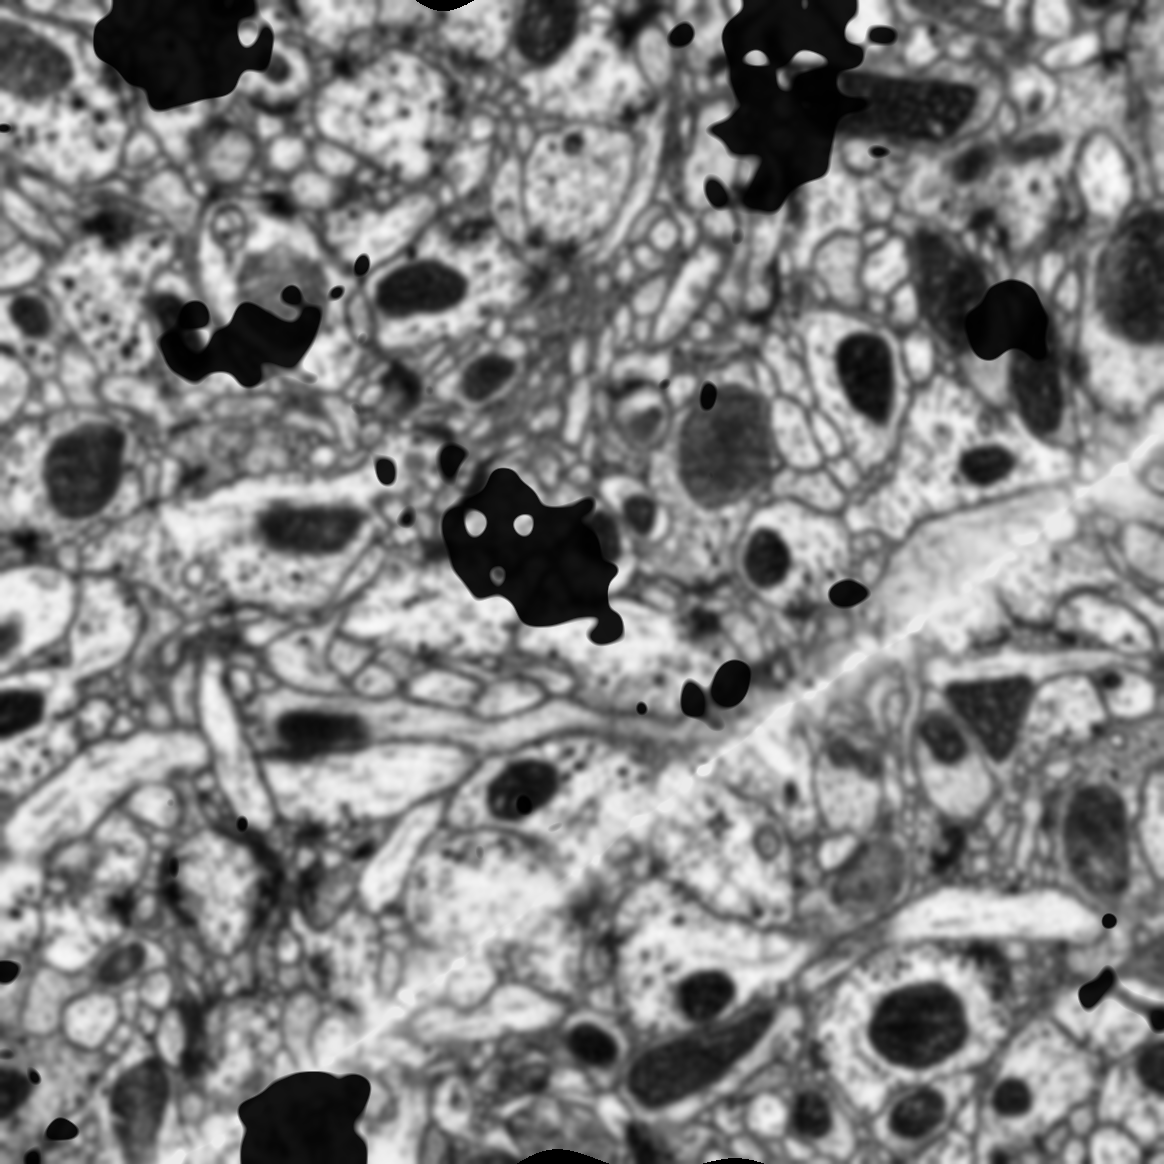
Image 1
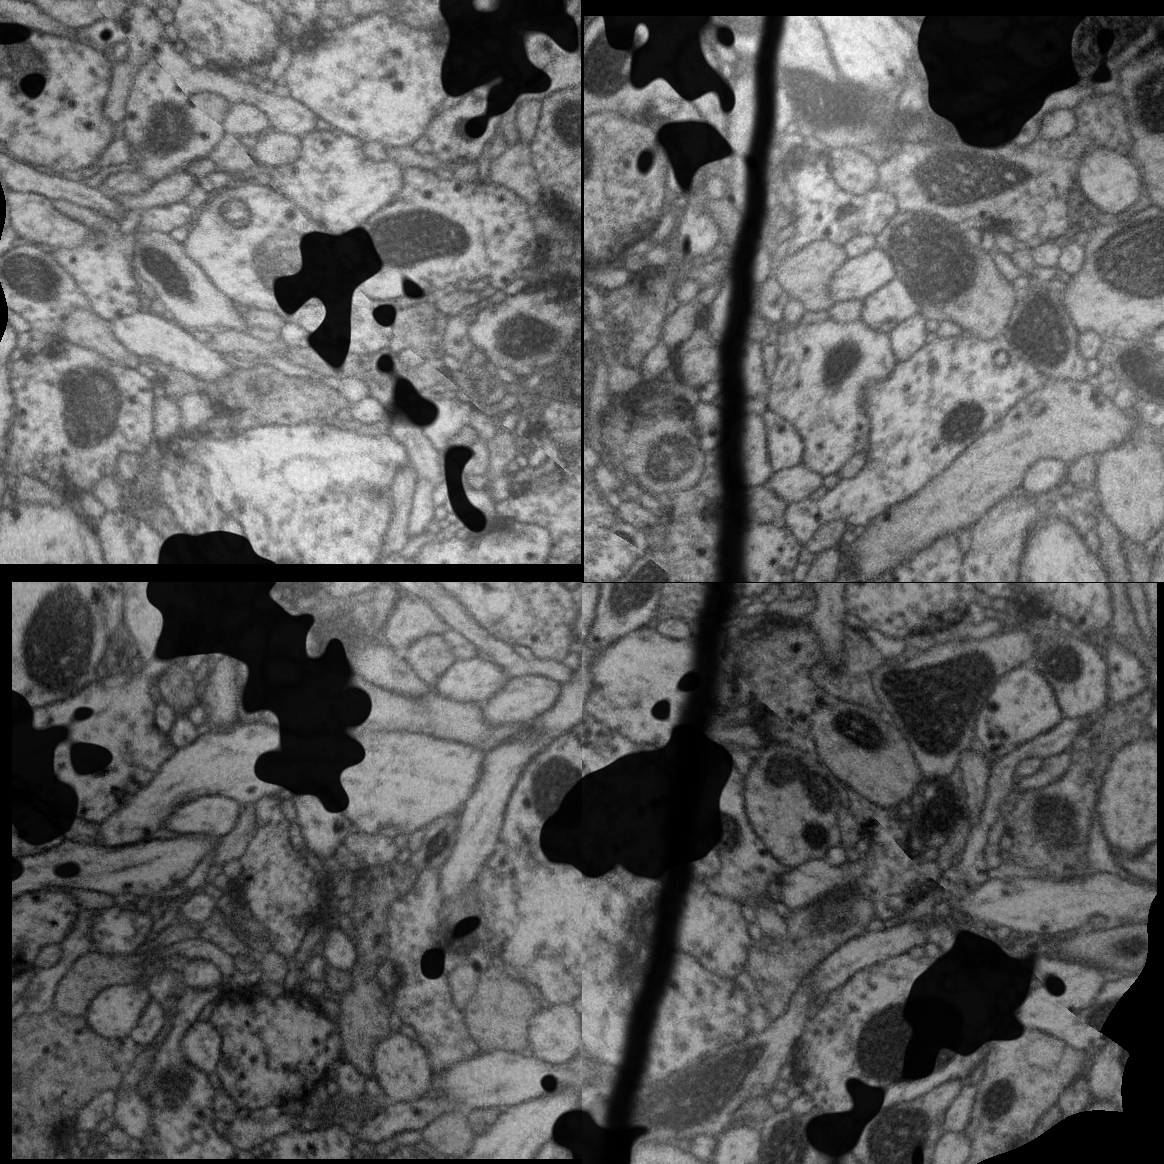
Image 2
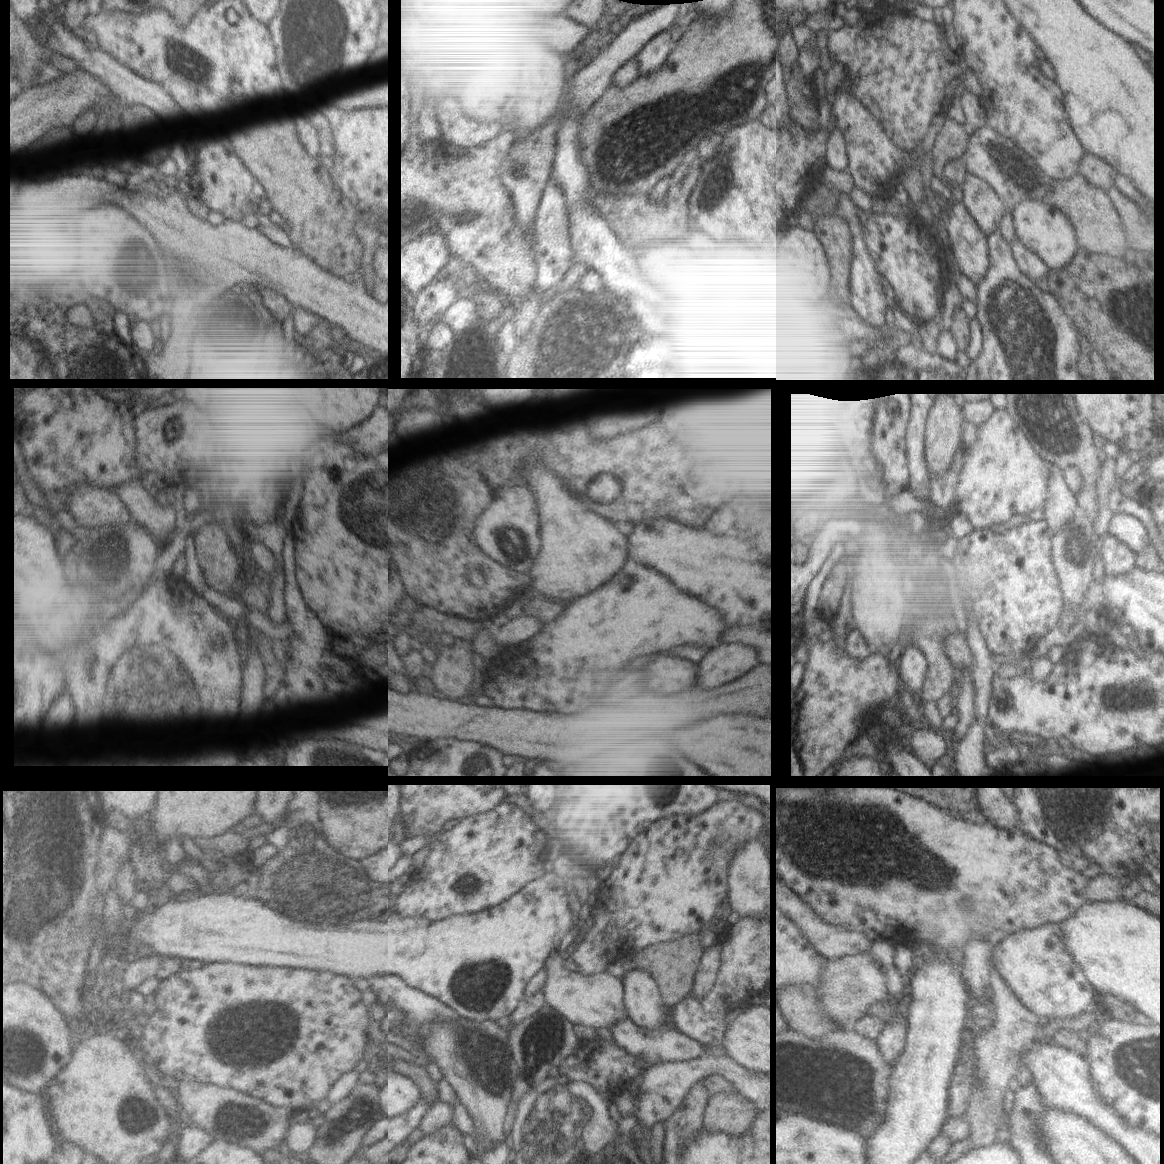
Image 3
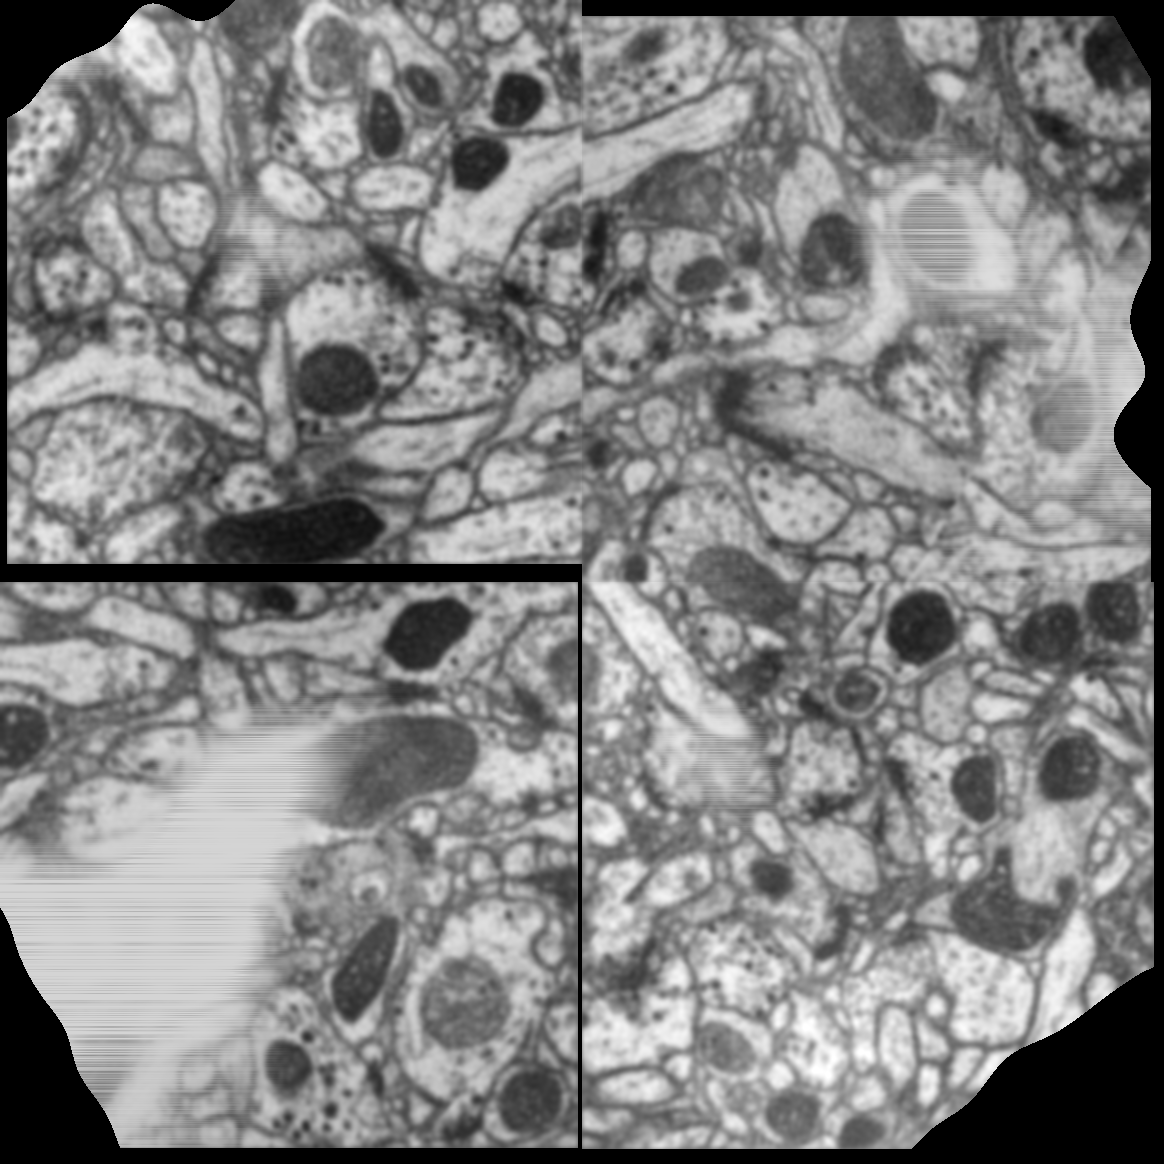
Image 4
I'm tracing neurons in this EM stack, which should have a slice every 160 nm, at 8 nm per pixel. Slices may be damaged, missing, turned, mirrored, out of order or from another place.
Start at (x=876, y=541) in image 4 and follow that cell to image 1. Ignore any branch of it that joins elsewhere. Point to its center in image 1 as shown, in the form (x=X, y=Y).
(x=823, y=493)

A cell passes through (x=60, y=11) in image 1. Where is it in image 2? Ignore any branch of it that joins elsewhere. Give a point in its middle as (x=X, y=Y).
(x=78, y=13)

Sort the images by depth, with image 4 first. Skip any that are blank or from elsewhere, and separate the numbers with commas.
4, 3, 1, 2

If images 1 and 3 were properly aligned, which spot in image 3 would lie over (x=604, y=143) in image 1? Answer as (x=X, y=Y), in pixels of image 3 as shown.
(x=978, y=547)

